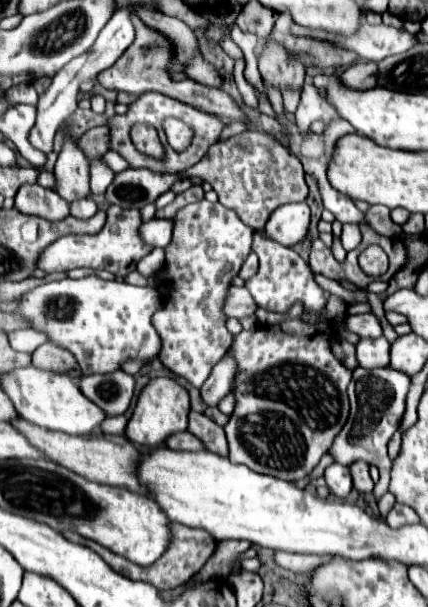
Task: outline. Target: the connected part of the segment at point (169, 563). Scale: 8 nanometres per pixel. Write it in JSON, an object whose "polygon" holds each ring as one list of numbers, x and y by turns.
{"polygon":[[170,523,170,535,174,535,174,539,170,539,170,549,164,551,164,555,162,555,162,559,158,559,158,563,154,563,154,565,150,565,150,567,138,567,136,563,130,563,126,557,114,555,114,553,108,551,106,547,90,541,90,539,74,533,74,531,64,531,64,535,66,535,66,539,70,539,72,543,86,545,86,547,94,549,114,571,126,575,128,579,152,583,152,585,158,587,160,591,164,591,164,589,174,589,174,587,186,583,190,577,194,577,194,575,204,567,204,563,210,559,210,555,212,555,214,549,216,549,216,539,210,537,210,533,206,533,206,531,202,531,202,529,190,529,190,527,180,525,180,523]]}

